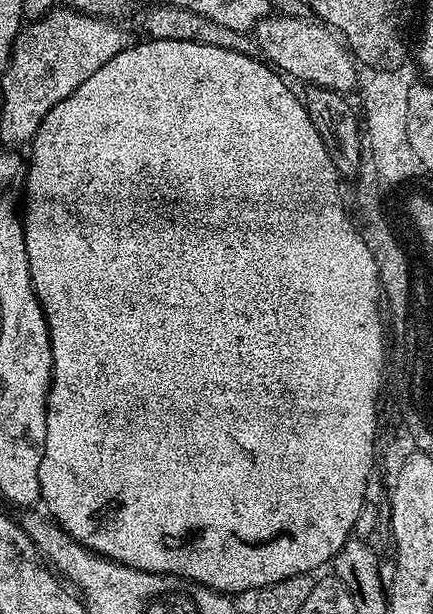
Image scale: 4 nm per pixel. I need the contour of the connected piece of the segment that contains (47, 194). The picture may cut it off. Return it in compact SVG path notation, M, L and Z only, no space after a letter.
M143 39L143 40L140 40L140 42L141 42L141 43L140 43L140 45L135 45L135 44L132 44L132 45L131 45L131 46L130 46L130 47L128 47L128 48L126 48L126 49L122 49L122 51L121 51L121 52L120 52L120 53L118 53L118 54L117 54L117 55L113 55L113 59L109 59L109 63L105 63L105 67L101 67L101 68L100 68L100 69L99 69L99 70L98 70L98 71L96 71L96 72L95 72L95 73L94 73L94 74L93 74L93 75L89 75L89 79L85 79L85 83L81 83L81 87L77 87L77 91L73 91L73 95L69 95L69 99L61 99L61 103L57 103L57 107L53 107L53 111L49 111L49 115L45 115L45 119L44 119L44 120L43 120L43 122L42 122L42 123L41 123L41 127L40 127L40 128L39 128L39 130L38 130L38 131L37 131L37 135L36 135L36 136L35 136L35 139L34 139L34 141L32 141L32 142L31 142L31 144L30 144L30 146L29 146L29 152L31 152L31 163L30 163L30 159L29 159L29 164L28 164L28 165L27 165L27 166L26 166L26 169L25 169L25 201L26 201L26 197L27 197L27 217L26 217L26 213L25 213L25 216L24 216L24 217L23 217L23 218L22 218L22 222L23 222L23 238L24 238L24 239L25 239L25 251L26 251L26 252L27 252L27 254L28 254L28 255L29 255L29 271L30 271L30 272L31 272L31 282L32 282L32 283L33 283L33 287L34 287L34 288L35 288L35 296L36 296L36 298L37 298L37 300L39 300L39 302L40 302L40 303L41 303L41 307L42 307L42 308L43 308L43 314L44 314L44 315L45 315L45 319L46 319L46 320L47 320L47 334L46 334L46 336L47 336L47 337L48 337L48 338L49 338L49 340L50 340L50 339L51 339L51 345L50 345L50 341L49 341L49 356L50 356L50 359L51 359L51 389L50 389L50 390L49 390L49 391L48 391L48 393L46 393L46 394L47 394L47 430L46 430L46 431L45 431L45 451L44 451L44 452L43 452L43 458L42 458L42 459L41 459L41 471L40 471L40 472L39 472L39 482L40 482L40 483L41 483L41 491L40 491L40 492L39 492L39 496L40 496L40 498L41 498L41 501L42 501L42 504L43 504L43 505L44 505L44 506L45 506L45 505L46 505L46 504L47 504L47 506L45 506L45 509L46 509L46 512L47 512L47 513L48 513L48 514L50 514L50 516L52 516L52 517L54 517L54 518L55 518L55 521L56 521L56 522L57 522L57 524L58 524L58 525L60 525L60 527L61 527L61 528L63 528L63 530L65 530L65 532L67 532L67 533L68 533L68 534L69 534L69 536L71 536L71 537L72 537L72 538L73 538L73 539L77 539L77 543L81 543L81 544L82 544L82 545L83 545L83 546L84 546L84 547L85 547L85 548L87 548L87 549L92 549L92 551L94 551L94 552L95 552L95 553L100 553L100 554L101 554L101 556L102 556L102 557L107 557L107 558L108 558L108 559L110 559L110 560L111 560L111 561L116 561L116 562L117 562L117 563L121 563L121 564L122 564L122 565L128 565L128 566L129 566L129 567L133 567L133 568L134 568L134 569L140 569L140 570L141 570L141 571L149 571L149 572L150 572L150 573L171 573L171 574L173 574L173 575L174 575L174 576L175 576L175 577L186 577L186 578L187 578L187 580L189 580L189 581L195 581L195 582L197 582L197 583L198 583L198 584L199 584L199 585L204 585L204 586L205 586L205 587L209 587L209 588L210 588L210 589L216 589L216 591L218 591L218 592L219 592L219 593L225 593L225 594L228 594L228 595L236 595L236 594L235 594L235 593L247 593L247 592L249 592L249 593L248 593L248 594L250 594L250 593L251 593L251 592L252 592L252 591L258 591L258 590L260 590L260 589L264 589L264 587L266 587L266 585L268 585L268 584L269 584L269 583L277 583L277 582L278 582L278 581L280 581L280 580L281 580L281 579L289 579L289 578L290 578L290 577L292 577L292 576L293 576L293 575L301 575L301 574L302 574L302 573L310 573L310 574L314 574L314 573L315 573L315 572L316 572L316 570L315 570L315 569L319 569L319 568L321 568L321 567L322 567L322 565L323 565L323 564L325 564L325 563L326 563L326 561L327 561L327 564L328 564L328 562L330 562L330 561L331 561L331 560L332 560L332 559L333 559L333 558L335 558L335 556L336 556L336 555L337 555L337 551L341 551L341 547L342 547L342 546L343 546L343 545L344 545L344 543L346 543L346 542L347 542L347 540L349 540L349 538L350 538L350 537L351 537L351 536L352 536L352 534L354 534L354 531L355 531L355 524L356 524L356 523L357 523L357 515L361 515L361 511L362 511L362 510L363 510L363 507L364 507L364 504L365 504L365 498L363 498L363 496L365 496L365 495L366 495L366 493L367 493L367 480L369 480L369 479L370 479L370 478L371 478L371 479L372 479L372 477L373 477L373 470L374 470L374 468L375 468L375 466L376 466L376 464L375 464L375 456L376 456L376 432L377 432L377 410L378 410L378 408L379 408L379 402L380 402L380 389L381 389L381 388L382 388L382 386L383 386L383 382L384 382L384 326L383 326L383 323L382 323L382 319L381 319L381 317L380 317L380 316L379 316L379 314L378 314L378 313L377 313L377 311L376 311L376 309L375 309L375 306L374 306L374 304L373 304L373 266L372 266L372 265L371 265L371 264L370 264L370 260L369 260L369 259L365 259L365 250L364 250L364 249L363 249L363 247L355 247L355 236L353 236L353 234L352 234L352 230L353 230L353 221L352 221L352 218L351 218L351 217L350 217L350 216L348 216L348 217L346 217L346 219L345 219L345 220L344 220L344 221L339 221L339 213L340 213L340 211L341 211L341 210L343 210L343 209L344 209L344 208L345 208L345 205L344 205L344 202L343 202L343 201L342 201L342 200L341 200L341 201L338 201L338 199L337 199L337 198L335 198L335 191L336 191L336 195L337 195L337 186L338 186L338 185L339 185L339 184L340 184L340 181L341 181L341 176L340 176L340 174L339 174L339 172L338 172L338 170L336 170L336 169L335 169L335 167L334 167L334 163L333 163L333 161L332 161L332 160L331 160L331 159L330 159L330 157L329 157L329 152L327 152L327 151L326 151L326 147L325 147L325 143L323 143L323 142L322 142L322 139L321 139L321 135L319 135L319 134L318 134L318 131L317 131L317 127L315 127L315 126L314 126L314 125L313 125L313 120L311 120L311 118L310 118L310 117L309 117L309 115L308 115L308 114L307 114L307 111L306 111L306 107L305 107L305 105L304 105L304 102L303 102L303 101L302 101L302 100L301 100L301 97L300 97L300 94L299 94L299 93L298 93L298 92L297 92L297 94L295 94L295 93L294 93L294 91L293 91L293 90L291 90L291 89L290 89L290 87L289 87L289 86L287 86L287 85L286 85L286 83L287 83L287 84L288 84L288 82L287 82L287 81L286 81L286 80L284 80L284 78L283 78L283 77L282 77L282 76L280 76L280 74L279 74L279 73L278 73L278 72L276 72L276 70L275 70L275 69L274 69L274 68L272 68L272 66L271 66L271 65L270 65L270 64L268 64L268 62L267 62L267 61L266 61L266 60L263 60L263 59L260 59L260 58L259 58L259 57L258 57L258 56L256 56L256 57L257 57L257 58L255 58L255 55L252 55L252 54L251 54L251 53L238 53L238 52L237 52L237 51L229 51L229 50L228 50L228 49L222 49L222 48L221 48L221 47L201 47L201 43L177 43L177 42L176 42L176 41L152 41L152 40L150 40L150 39Z

